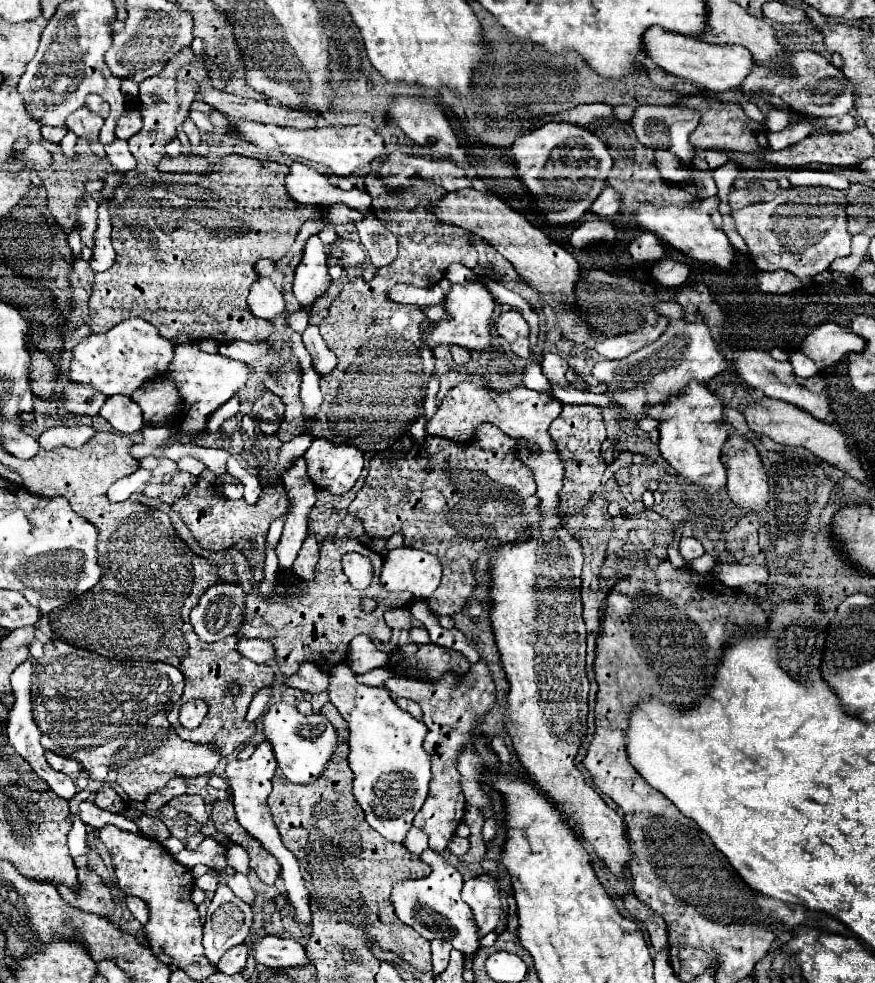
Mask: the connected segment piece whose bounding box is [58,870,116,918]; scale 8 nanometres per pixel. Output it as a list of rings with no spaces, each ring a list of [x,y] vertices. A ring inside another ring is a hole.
[[[80,870],[78,878],[80,878],[80,890],[76,894],[72,894],[72,890],[64,890],[64,886],[58,886],[58,892],[64,898],[64,902],[76,910],[110,918],[116,904],[110,894],[110,888],[102,882],[102,878],[90,870],[88,872]]]

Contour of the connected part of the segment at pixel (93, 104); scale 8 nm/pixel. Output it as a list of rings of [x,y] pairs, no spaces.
[[[88,96],[86,98],[86,106],[92,110],[92,112],[96,112],[98,116],[102,116],[102,118],[108,118],[108,112],[110,112],[110,106],[104,102],[104,100],[100,100],[100,96]]]

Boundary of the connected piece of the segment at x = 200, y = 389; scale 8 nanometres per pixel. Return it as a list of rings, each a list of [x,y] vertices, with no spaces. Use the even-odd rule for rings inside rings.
[[[178,344],[174,352],[174,360],[168,368],[168,374],[176,380],[180,394],[182,394],[182,414],[180,414],[180,426],[178,426],[178,440],[180,442],[190,442],[194,434],[198,434],[212,410],[216,406],[222,406],[226,400],[230,400],[234,394],[238,394],[254,368],[246,362],[226,358],[222,354],[206,354],[198,348],[198,344]]]

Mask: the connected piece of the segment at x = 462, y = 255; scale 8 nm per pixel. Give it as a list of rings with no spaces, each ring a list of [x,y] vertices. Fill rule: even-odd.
[[[368,174],[364,178],[364,184],[366,184],[366,192],[374,198],[374,214],[398,238],[398,256],[390,266],[382,268],[370,282],[362,282],[362,278],[358,278],[352,284],[344,286],[340,296],[332,302],[328,318],[324,318],[320,322],[320,334],[324,338],[326,346],[338,356],[338,364],[328,376],[320,378],[324,402],[322,402],[322,408],[316,414],[310,428],[312,428],[314,436],[326,436],[326,438],[332,438],[334,442],[352,442],[354,446],[360,446],[360,450],[364,450],[364,452],[382,452],[382,450],[388,450],[396,440],[404,438],[404,434],[410,430],[410,426],[422,416],[428,382],[434,374],[434,354],[422,342],[424,326],[432,326],[430,320],[426,318],[426,314],[420,306],[398,304],[398,302],[390,300],[388,290],[396,284],[408,284],[408,286],[410,284],[412,286],[438,284],[444,278],[446,268],[454,262],[474,268],[478,262],[478,252],[474,250],[474,246],[470,242],[470,232],[466,228],[444,224],[442,220],[438,222],[434,218],[436,214],[432,210],[424,208],[424,206],[438,202],[446,194],[446,190],[442,186],[430,184],[430,180],[414,176],[412,184],[418,184],[418,186],[412,186],[406,190],[396,190],[396,192],[420,192],[416,196],[418,206],[392,210],[392,208],[380,208],[380,192],[390,192],[384,188],[384,182],[380,180],[380,176]]]

